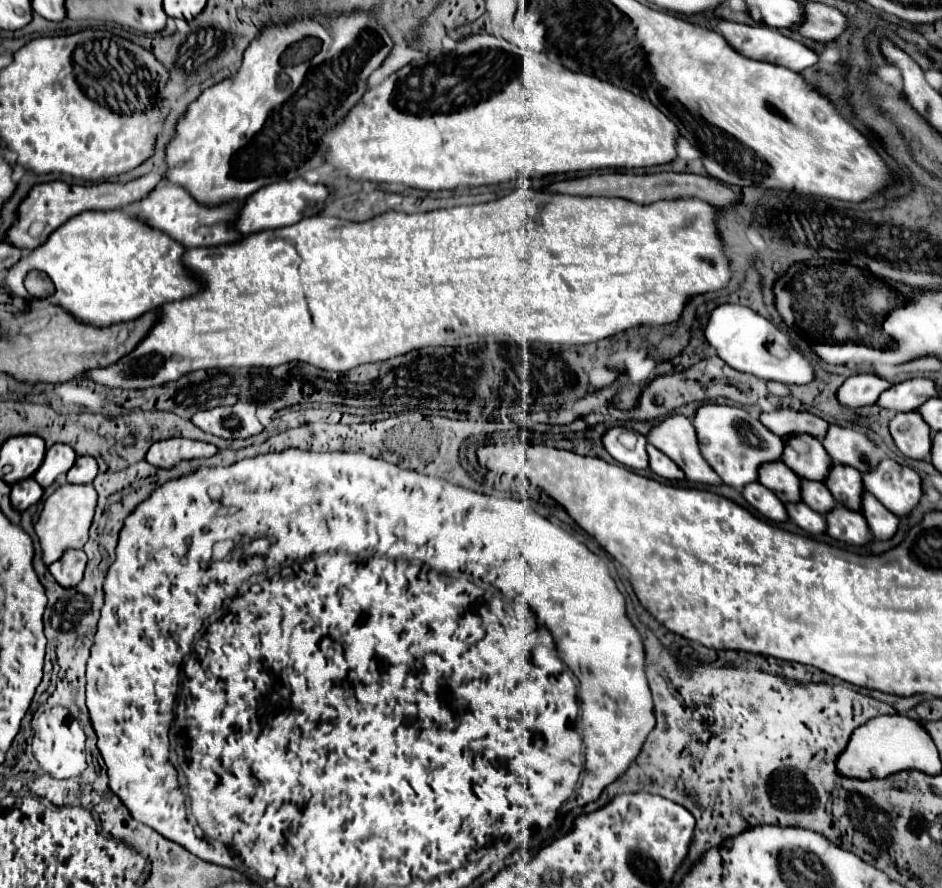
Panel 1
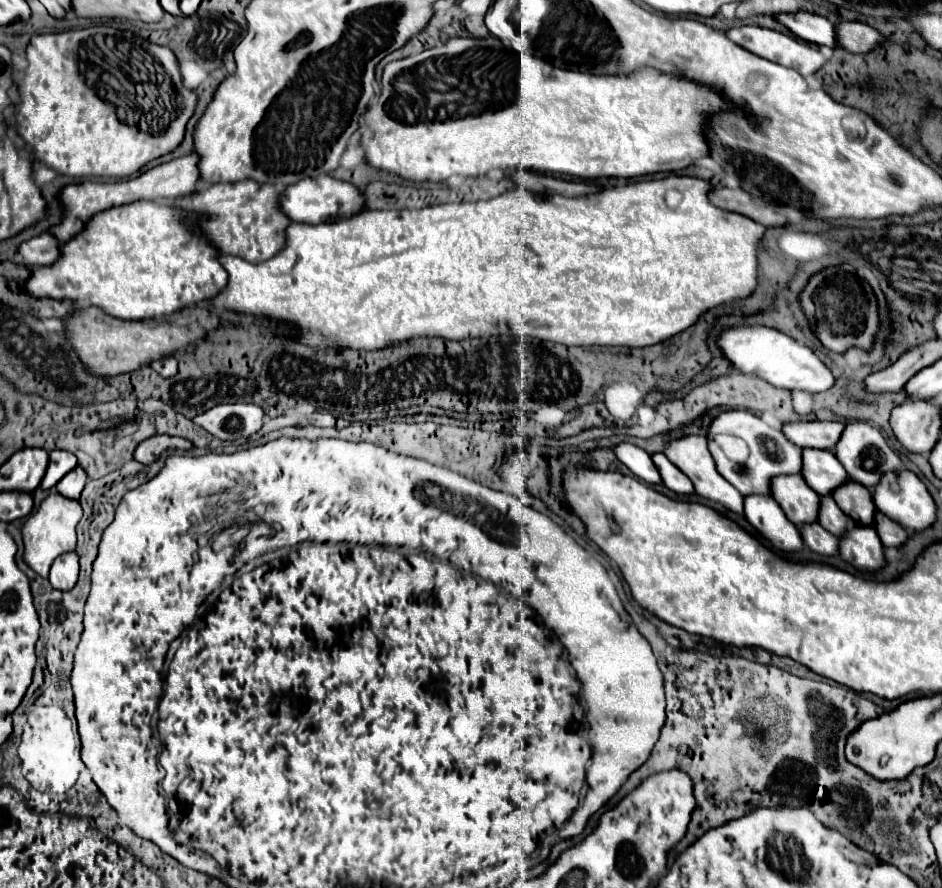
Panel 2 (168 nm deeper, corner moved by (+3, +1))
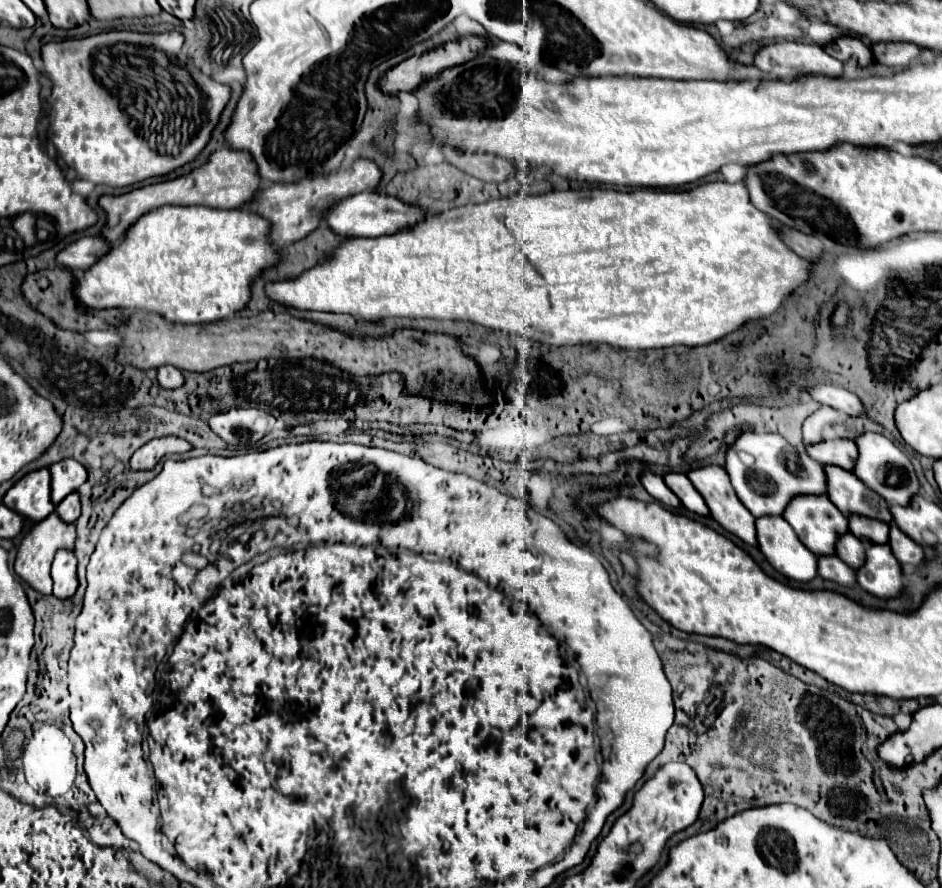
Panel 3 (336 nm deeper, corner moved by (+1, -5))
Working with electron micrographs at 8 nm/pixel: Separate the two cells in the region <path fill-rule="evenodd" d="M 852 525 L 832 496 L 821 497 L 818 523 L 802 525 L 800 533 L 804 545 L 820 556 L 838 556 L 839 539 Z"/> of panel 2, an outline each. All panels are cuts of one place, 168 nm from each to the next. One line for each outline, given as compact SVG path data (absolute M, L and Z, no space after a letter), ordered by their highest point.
M828 495L821 497L818 523L836 539L840 539L852 525L849 517L833 502L832 496Z
M820 523L802 525L799 529L804 545L810 551L825 557L839 555L839 539L824 530Z

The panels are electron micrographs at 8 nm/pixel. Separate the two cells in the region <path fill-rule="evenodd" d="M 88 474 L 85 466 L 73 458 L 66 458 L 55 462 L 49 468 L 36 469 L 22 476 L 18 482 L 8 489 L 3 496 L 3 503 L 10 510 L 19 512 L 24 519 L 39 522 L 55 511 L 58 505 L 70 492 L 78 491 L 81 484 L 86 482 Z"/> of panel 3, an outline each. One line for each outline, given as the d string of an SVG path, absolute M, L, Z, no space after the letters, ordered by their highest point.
M73 458L55 462L49 467L49 472L51 476L50 499L54 505L58 505L70 492L78 491L88 477L85 466Z
M49 468L36 469L22 476L3 496L10 510L19 512L24 519L39 522L55 511L50 499L51 476Z

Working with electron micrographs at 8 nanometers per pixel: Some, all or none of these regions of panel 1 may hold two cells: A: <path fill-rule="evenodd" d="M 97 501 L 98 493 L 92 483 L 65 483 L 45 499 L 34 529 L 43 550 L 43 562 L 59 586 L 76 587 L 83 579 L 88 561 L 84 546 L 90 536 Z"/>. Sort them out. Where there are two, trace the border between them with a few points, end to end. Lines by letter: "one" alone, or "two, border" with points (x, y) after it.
A: two, border (83, 550), (80, 548), (67, 548), (59, 558), (48, 566)

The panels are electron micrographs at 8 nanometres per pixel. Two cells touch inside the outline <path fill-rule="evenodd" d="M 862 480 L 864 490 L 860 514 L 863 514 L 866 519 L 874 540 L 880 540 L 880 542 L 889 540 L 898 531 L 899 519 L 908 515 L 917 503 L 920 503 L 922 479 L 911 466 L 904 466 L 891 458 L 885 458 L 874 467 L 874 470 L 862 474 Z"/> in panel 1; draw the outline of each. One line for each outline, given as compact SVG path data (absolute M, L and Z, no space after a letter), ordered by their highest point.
M885 458L874 470L862 474L862 480L864 490L899 518L908 515L920 503L920 475L911 466L901 465L891 458Z
M866 490L862 493L860 514L866 519L874 540L889 540L898 531L900 518L888 511L883 503Z

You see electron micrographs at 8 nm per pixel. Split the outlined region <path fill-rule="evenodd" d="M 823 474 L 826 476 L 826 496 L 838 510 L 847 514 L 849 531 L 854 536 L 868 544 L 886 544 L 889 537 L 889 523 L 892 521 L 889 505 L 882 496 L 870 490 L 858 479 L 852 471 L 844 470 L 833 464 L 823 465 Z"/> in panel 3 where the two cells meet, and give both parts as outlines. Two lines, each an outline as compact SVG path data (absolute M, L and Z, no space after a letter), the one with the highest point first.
M833 464L823 465L826 476L826 496L844 514L859 513L891 523L889 505L882 496L870 490L852 471Z
M850 513L847 515L847 524L849 531L854 536L868 544L886 544L889 537L889 523L869 516L863 516L859 513Z

